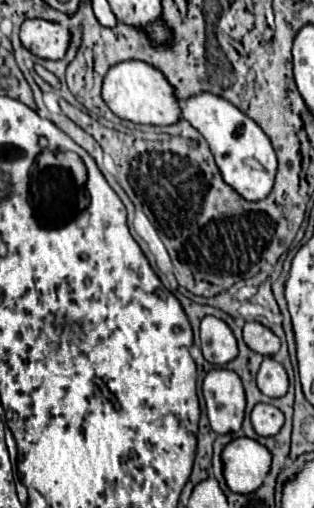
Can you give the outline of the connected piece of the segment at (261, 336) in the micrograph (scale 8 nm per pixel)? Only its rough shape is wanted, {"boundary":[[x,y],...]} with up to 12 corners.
{"boundary":[[260,322],[244,324],[244,342],[262,356],[280,350],[280,338]]}

